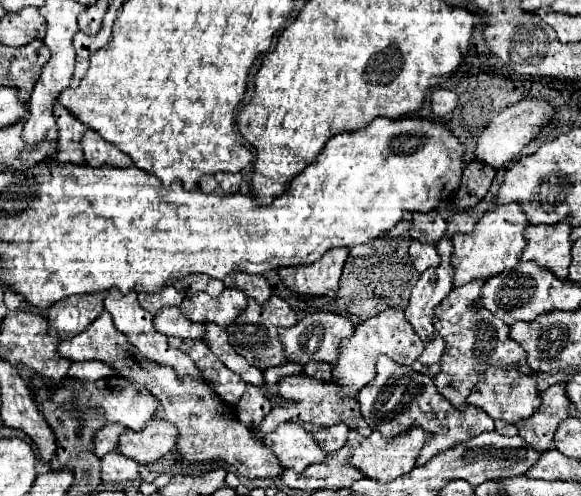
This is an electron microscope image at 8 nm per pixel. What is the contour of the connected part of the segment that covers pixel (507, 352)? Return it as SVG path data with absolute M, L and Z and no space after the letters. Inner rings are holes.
M470 281L462 287L454 287L446 299L440 301L432 315L432 323L446 341L444 355L442 355L442 371L434 377L434 385L444 399L452 403L454 409L466 407L466 397L470 395L472 387L478 383L478 375L486 373L488 367L502 367L518 369L526 375L534 375L526 363L526 351L518 347L508 335L508 325L502 323L494 313L476 307L476 299L480 295L484 281Z

